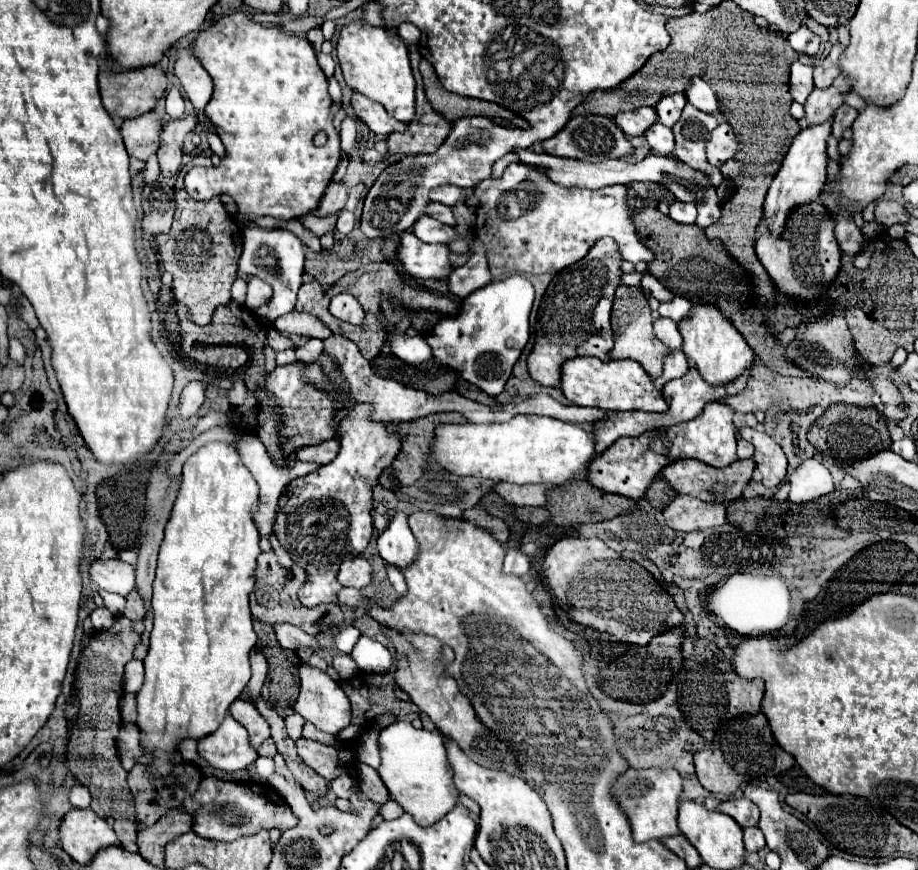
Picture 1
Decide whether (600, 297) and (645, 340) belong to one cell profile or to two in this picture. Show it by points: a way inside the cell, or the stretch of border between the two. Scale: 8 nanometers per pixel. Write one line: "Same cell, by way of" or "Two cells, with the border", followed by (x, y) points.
Two cells, with the border (611, 360), (610, 351), (614, 346), (614, 338), (610, 319), (614, 295), (616, 289), (621, 284)

